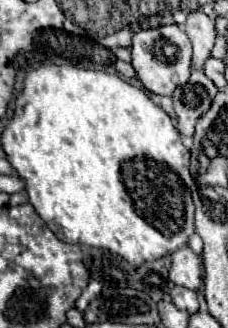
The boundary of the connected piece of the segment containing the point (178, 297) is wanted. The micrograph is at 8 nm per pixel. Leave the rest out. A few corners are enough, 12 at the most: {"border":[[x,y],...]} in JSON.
{"border":[[174,286],[172,302],[186,312],[198,310],[194,290]]}

